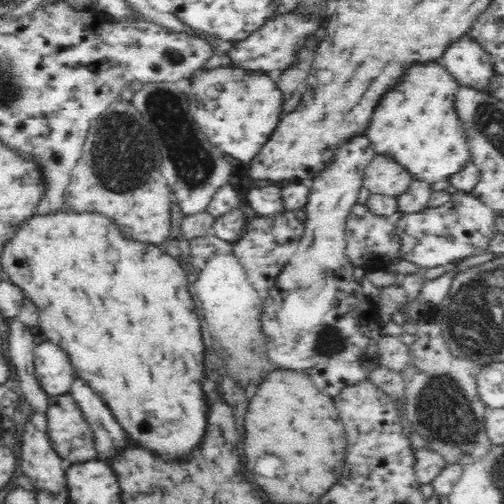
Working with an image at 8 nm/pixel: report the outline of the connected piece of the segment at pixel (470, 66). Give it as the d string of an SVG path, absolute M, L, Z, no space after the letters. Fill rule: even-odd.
M462 36L458 42L452 42L440 58L440 64L456 76L459 85L476 85L488 91L488 76L494 66L485 50L470 36Z

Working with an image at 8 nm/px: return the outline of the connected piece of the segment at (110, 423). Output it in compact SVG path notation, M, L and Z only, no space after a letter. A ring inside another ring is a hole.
M82 378L74 380L70 394L74 396L76 404L82 408L84 418L90 422L90 428L94 430L96 450L100 452L97 458L108 460L108 456L112 456L112 452L116 452L116 448L124 444L126 434L122 426L116 422L114 414L104 404L104 400L98 394L94 394L94 390Z

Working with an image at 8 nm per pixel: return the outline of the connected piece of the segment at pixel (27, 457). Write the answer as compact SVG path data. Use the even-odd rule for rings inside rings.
M32 422L24 426L19 464L35 490L46 488L59 496L64 490L67 464L52 448L46 432L38 430Z

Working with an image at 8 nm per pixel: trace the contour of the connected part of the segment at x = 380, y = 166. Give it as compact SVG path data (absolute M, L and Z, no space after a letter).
M374 156L364 176L364 187L372 194L398 196L410 187L414 176L390 156Z

